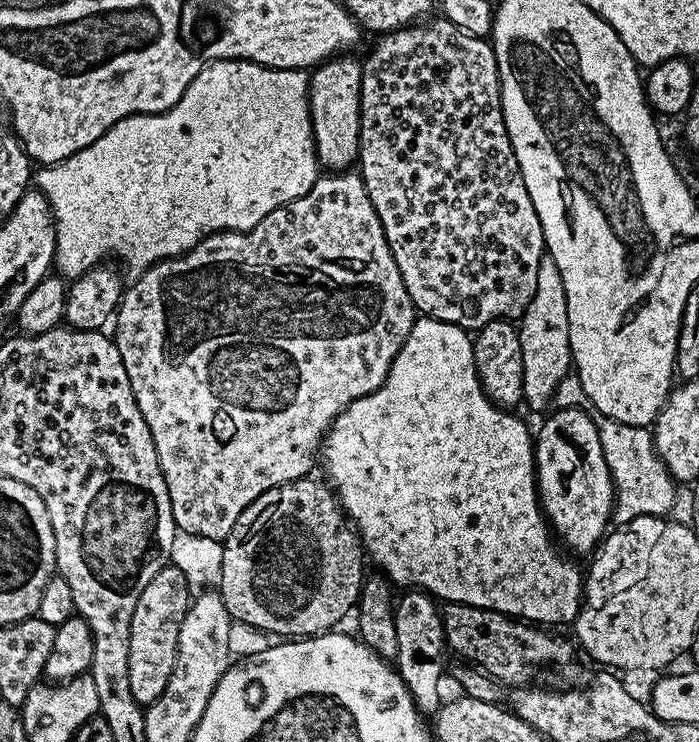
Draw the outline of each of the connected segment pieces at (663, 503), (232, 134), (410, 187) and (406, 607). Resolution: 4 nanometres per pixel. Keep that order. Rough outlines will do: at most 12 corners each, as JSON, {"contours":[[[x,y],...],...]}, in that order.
{"contours":[[[595,422],[612,475],[611,523],[667,517],[678,484],[651,431]],[[215,60],[35,187],[139,274],[318,175],[309,77]],[[491,43],[360,74],[358,171],[417,313],[515,321],[546,249]],[[423,590],[395,601],[394,667],[424,714],[442,703],[442,608]]]}

